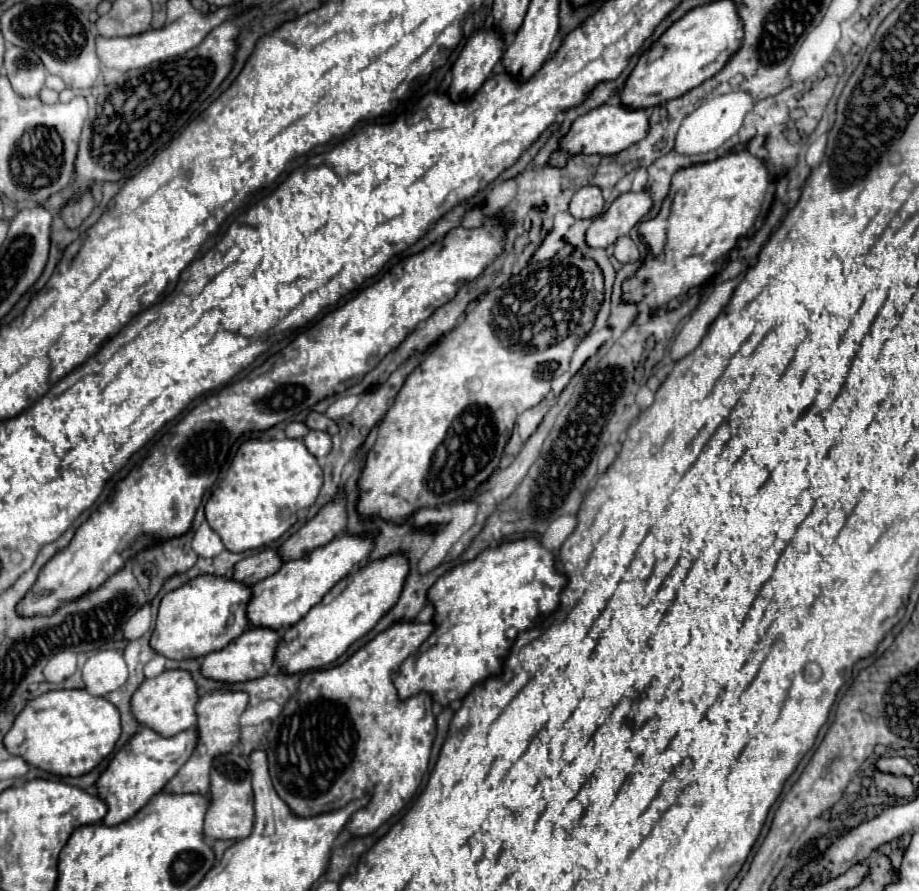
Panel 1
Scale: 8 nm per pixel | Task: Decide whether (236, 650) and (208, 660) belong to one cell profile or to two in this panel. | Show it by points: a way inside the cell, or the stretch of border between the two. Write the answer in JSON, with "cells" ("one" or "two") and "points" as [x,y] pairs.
{"cells":"one","points":[[230,658]]}

